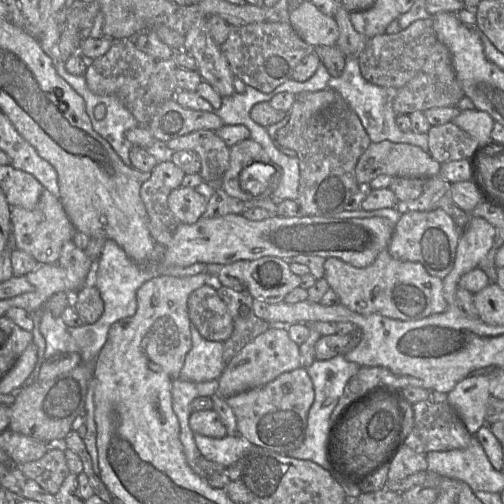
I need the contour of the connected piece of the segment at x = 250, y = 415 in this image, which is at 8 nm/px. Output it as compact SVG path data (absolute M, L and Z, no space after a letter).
M304 367L284 372L269 383L235 394L226 399L236 419L239 435L252 444L288 455L305 439L307 416L314 402L314 387Z

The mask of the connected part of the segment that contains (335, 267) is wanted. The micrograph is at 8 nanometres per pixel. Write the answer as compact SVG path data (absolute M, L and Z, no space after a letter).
M388 248L383 249L369 266L363 268L356 268L339 258L328 257L324 262L324 278L338 295L340 304L359 314L380 314L397 320L420 320L447 309L443 280L430 275L419 262L393 258Z

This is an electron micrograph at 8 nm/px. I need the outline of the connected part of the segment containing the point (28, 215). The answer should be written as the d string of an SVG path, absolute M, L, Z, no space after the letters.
M44 188L34 209L11 206L11 238L15 248L30 254L39 265L58 262L65 242L72 240L76 229L58 197Z

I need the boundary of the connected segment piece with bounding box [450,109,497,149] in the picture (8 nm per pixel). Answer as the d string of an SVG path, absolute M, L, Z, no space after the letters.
M462 110L452 121L459 128L470 134L478 141L478 149L486 149L497 145L497 141L491 137L495 121L485 111Z

